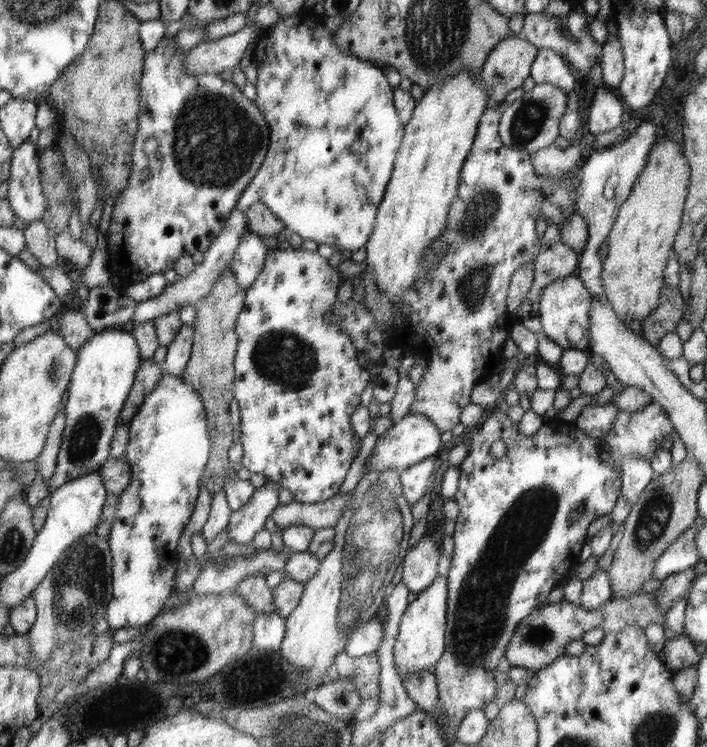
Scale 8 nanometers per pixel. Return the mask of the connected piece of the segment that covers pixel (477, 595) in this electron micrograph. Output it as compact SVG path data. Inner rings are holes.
M652 402L634 412L619 411L614 418L614 426L604 438L592 438L589 434L584 434L581 427L574 424L574 422L562 421L553 415L546 418L542 428L536 434L532 436L520 436L518 434L517 423L512 422L508 418L507 414L500 411L496 407L488 411L487 416L482 421L482 424L478 424L474 429L469 428L467 433L467 439L470 441L470 448L467 450L467 454L460 464L460 479L458 492L455 494L456 502L460 508L460 515L455 520L455 530L452 534L454 540L454 553L452 554L451 565L448 573L448 585L449 585L449 616L448 616L448 632L445 634L445 653L442 654L441 660L437 661L434 665L435 678L437 681L437 690L439 691L439 702L443 709L443 724L452 730L456 730L461 722L464 721L466 714L469 714L470 710L483 710L494 699L496 694L496 684L492 680L492 670L496 668L496 664L500 661L500 658L504 656L504 650L509 648L509 642L513 638L513 634L517 630L517 625L520 625L529 614L532 614L534 610L542 608L546 605L546 598L550 594L550 590L570 572L570 568L574 568L578 562L578 554L580 554L580 548L584 546L584 540L588 536L588 526L592 520L600 518L605 514L608 514L614 506L616 506L616 500L620 498L620 474L621 464L626 457L630 454L648 455L652 454L654 450L658 450L662 446L663 441L670 440L670 436L673 430L672 419L669 414L666 413L662 406L656 402ZM502 439L506 443L507 453L504 456L496 457L492 452L492 445L494 442ZM602 446L608 446L610 452L610 461L616 462L614 466L610 466L608 462L602 460L600 456L600 448ZM570 512L578 512L578 520L569 522L568 516Z

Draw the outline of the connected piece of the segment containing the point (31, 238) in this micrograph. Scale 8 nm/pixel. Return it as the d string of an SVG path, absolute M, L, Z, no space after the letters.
M41 220L26 222L21 230L25 237L26 248L36 257L41 266L55 268L58 254L54 235Z

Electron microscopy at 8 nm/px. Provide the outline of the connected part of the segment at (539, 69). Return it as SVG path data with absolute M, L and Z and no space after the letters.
M542 48L538 50L536 58L530 68L530 76L535 84L552 84L564 91L570 92L577 88L577 78L570 72L569 62L558 52Z

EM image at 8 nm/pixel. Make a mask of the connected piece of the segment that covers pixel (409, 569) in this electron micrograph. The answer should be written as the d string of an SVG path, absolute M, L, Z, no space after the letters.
M424 533L420 541L404 555L402 562L402 581L410 592L418 594L432 585L440 576L438 558L442 547L432 541L430 534Z

